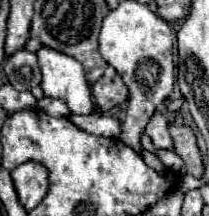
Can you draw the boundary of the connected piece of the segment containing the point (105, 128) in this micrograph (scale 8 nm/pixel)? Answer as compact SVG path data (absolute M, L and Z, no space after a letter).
M70 115L68 117L76 127L94 133L94 135L102 135L102 137L120 137L120 121L110 117L110 115Z

